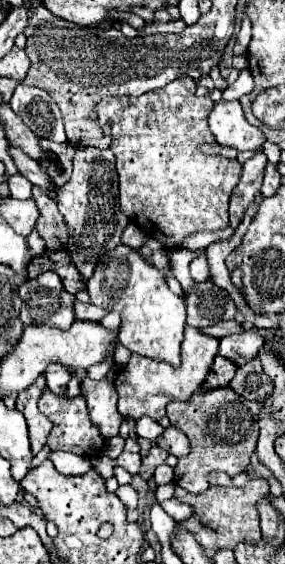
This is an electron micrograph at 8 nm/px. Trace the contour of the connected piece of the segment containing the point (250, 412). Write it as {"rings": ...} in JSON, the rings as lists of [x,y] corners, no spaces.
{"rings":[[[230,387],[196,391],[184,403],[168,403],[168,419],[190,439],[190,453],[178,459],[174,467],[174,483],[190,493],[202,493],[210,487],[208,475],[212,471],[226,471],[230,477],[246,471],[254,455],[258,439],[258,419],[264,403],[242,399]]]}

